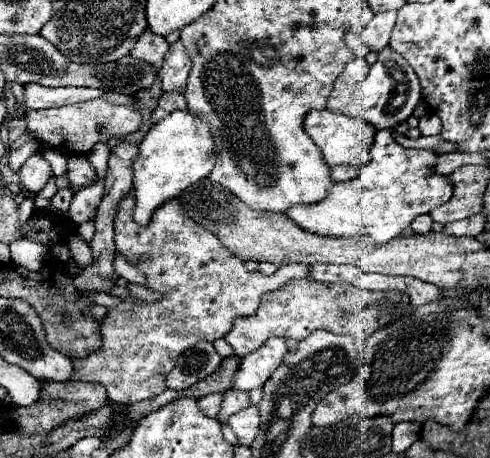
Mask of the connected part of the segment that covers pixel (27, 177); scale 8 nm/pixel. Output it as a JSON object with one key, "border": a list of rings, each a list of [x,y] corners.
{"border":[[[34,153],[18,171],[20,177],[20,185],[30,191],[30,193],[38,193],[44,189],[44,185],[48,183],[48,179],[52,177],[50,165],[46,159],[42,159],[40,153]]]}

